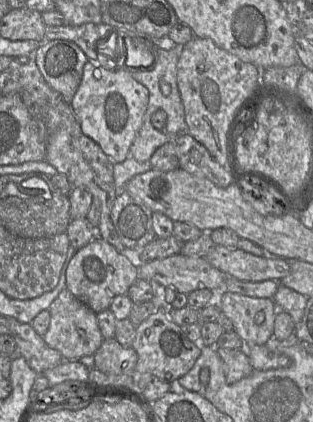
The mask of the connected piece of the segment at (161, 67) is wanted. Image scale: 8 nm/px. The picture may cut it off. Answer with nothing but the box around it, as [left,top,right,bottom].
[126,45,187,135]

